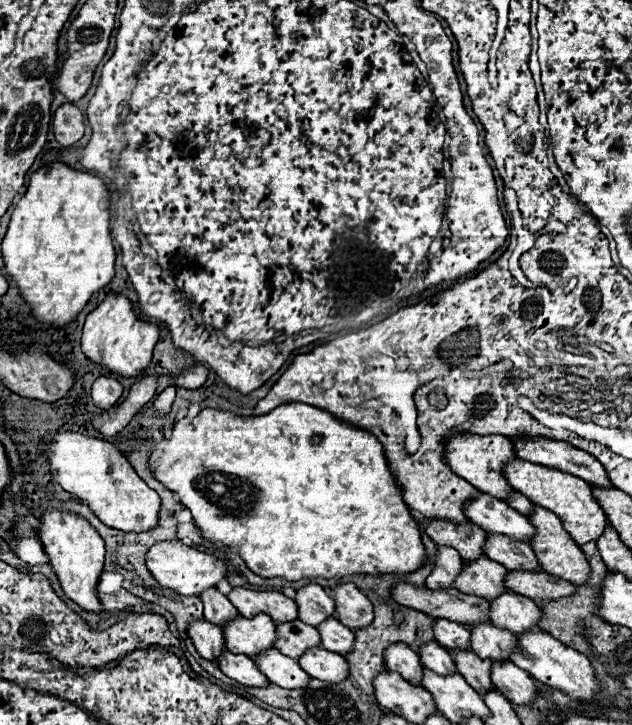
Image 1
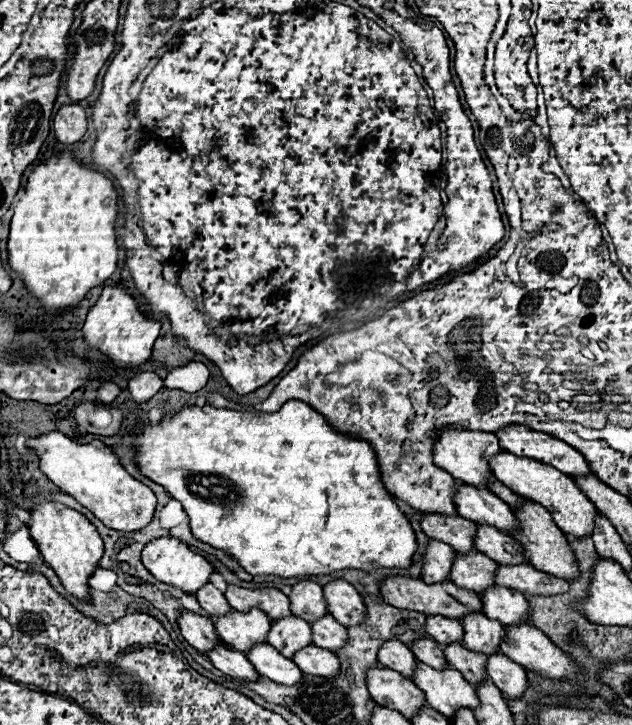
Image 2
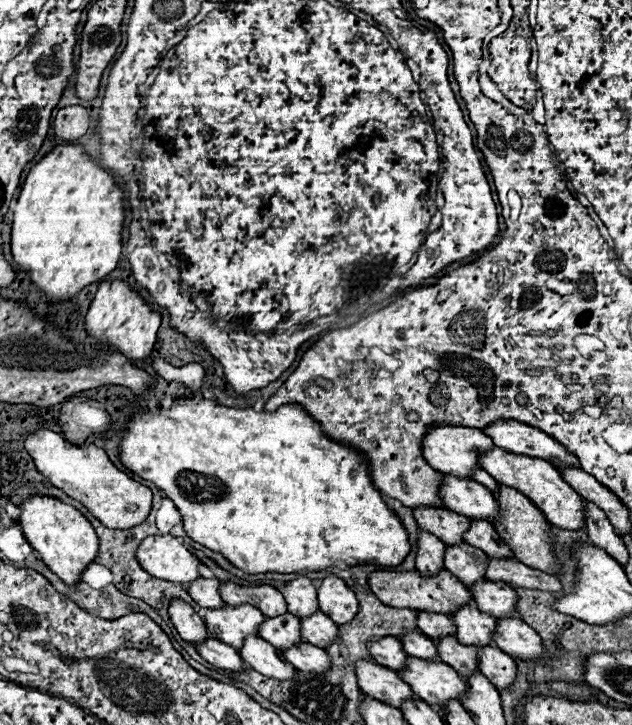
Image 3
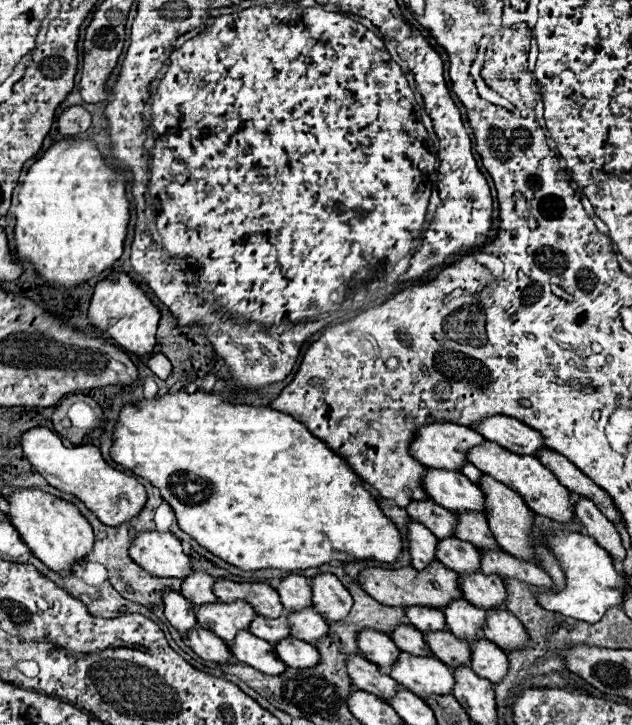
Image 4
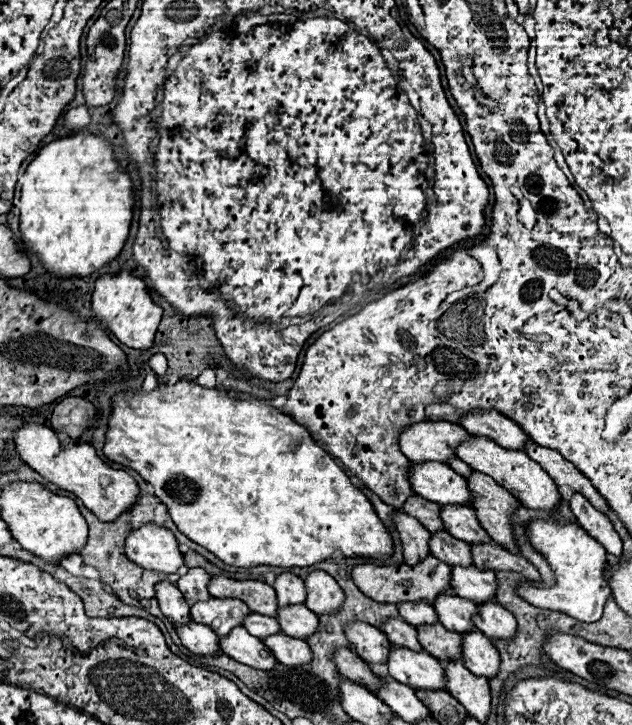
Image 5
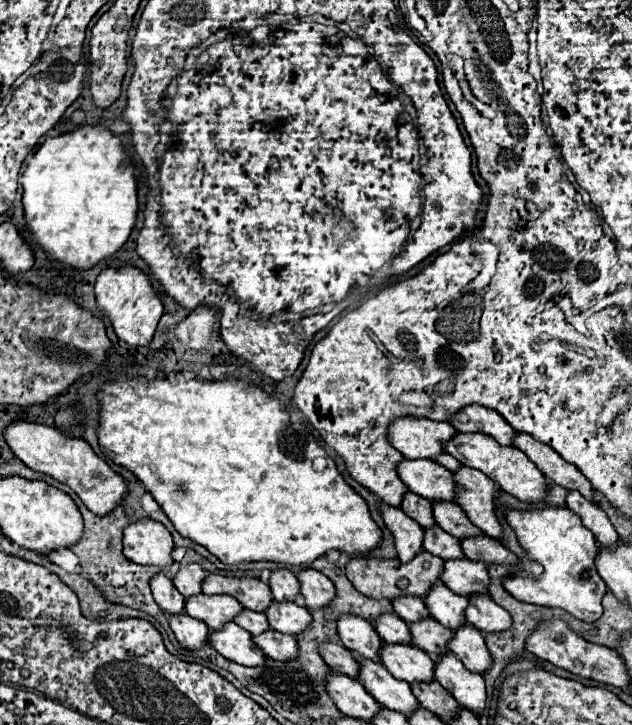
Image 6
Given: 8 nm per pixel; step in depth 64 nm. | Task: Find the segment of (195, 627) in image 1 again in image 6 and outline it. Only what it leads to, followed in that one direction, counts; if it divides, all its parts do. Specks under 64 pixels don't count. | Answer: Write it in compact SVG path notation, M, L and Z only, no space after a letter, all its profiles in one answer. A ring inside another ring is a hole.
M162 572L150 580L150 588L154 594L156 604L168 614L182 614L184 612L184 596L172 586L172 580Z

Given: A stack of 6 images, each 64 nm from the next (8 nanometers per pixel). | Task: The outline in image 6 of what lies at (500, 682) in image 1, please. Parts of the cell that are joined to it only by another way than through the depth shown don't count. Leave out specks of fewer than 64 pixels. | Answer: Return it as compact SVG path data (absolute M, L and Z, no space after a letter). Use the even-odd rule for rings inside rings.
M468 624L454 628L452 630L454 636L448 642L450 650L462 660L462 664L472 670L482 674L484 670L488 670L492 666L492 656L484 644L482 632L478 632L476 628L470 628Z

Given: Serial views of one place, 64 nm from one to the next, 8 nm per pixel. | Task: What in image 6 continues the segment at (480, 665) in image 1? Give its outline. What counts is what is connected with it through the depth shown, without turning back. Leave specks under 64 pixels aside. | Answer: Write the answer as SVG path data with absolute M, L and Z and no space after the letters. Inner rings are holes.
M434 618L416 620L408 624L408 630L412 634L414 646L422 648L428 654L442 654L448 652L446 642L452 638L452 630L438 624Z

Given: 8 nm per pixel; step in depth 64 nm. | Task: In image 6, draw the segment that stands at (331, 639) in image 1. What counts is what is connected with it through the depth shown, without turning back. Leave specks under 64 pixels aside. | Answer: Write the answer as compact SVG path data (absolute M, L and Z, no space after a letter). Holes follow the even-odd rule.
M272 602L264 610L268 624L272 630L282 632L282 634L298 634L308 628L312 622L312 616L308 616L308 610L304 606L298 606L294 602Z

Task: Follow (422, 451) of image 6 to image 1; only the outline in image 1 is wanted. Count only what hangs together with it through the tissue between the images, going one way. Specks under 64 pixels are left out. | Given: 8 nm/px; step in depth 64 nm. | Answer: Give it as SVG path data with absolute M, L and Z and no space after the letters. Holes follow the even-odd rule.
M472 432L454 434L450 436L450 440L446 440L446 448L444 448L444 462L456 472L456 476L464 478L480 492L490 492L492 496L498 496L502 500L506 500L506 494L512 490L502 476L502 466L512 458L516 458L512 442L506 436L498 436L498 434L486 434L486 436Z

